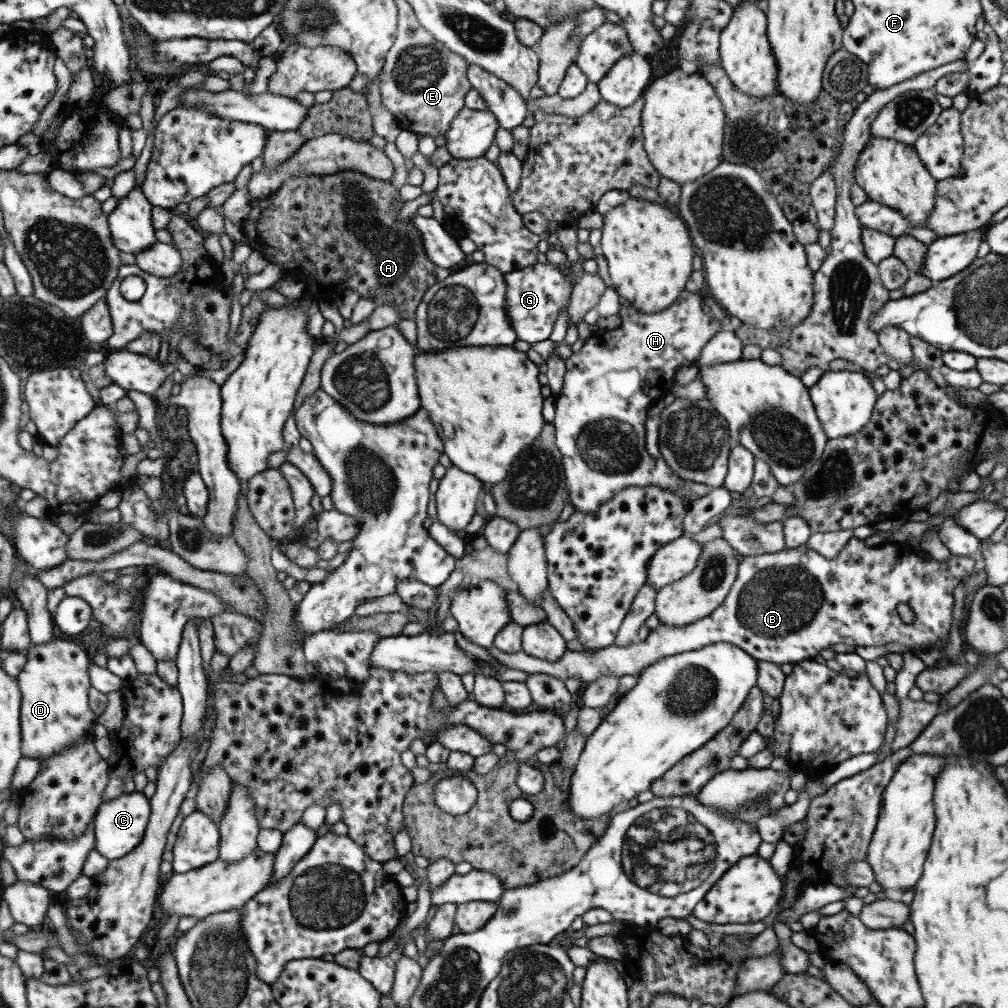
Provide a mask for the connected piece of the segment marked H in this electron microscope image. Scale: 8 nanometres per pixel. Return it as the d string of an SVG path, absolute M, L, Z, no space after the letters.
M683 289L677 299L673 300L673 303L671 303L669 307L657 313L643 313L637 311L637 308L633 307L631 303L623 301L618 312L621 318L621 324L613 330L597 331L595 334L592 334L584 340L582 347L577 352L571 353L571 355L564 360L565 374L562 378L562 385L561 389L559 389L558 396L555 396L554 399L554 418L552 424L554 428L554 443L562 456L564 486L569 495L568 502L573 506L573 509L580 514L596 512L599 506L606 504L615 494L618 494L622 489L628 487L657 486L660 490L668 491L675 497L681 498L681 500L686 499L685 497L680 497L680 494L678 494L678 491L684 486L684 480L673 473L661 457L655 460L647 453L644 441L644 422L645 418L647 418L645 413L648 408L665 394L667 390L666 383L673 380L677 368L679 368L679 366L693 364L693 360L699 358L699 352L701 352L703 344L705 344L715 332L721 331L721 321L716 320L711 314L703 313L703 308L701 307L703 294L704 293L698 291L689 292Z

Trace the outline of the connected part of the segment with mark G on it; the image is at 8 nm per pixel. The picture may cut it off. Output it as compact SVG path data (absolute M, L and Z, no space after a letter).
M567 260L565 263L572 270L570 278L561 273L559 265L549 262L545 262L545 264L537 263L514 272L501 274L503 281L505 281L507 320L509 325L513 327L517 340L523 340L523 342L532 345L549 339L557 314L568 305L571 288L584 272L582 264L577 260Z

